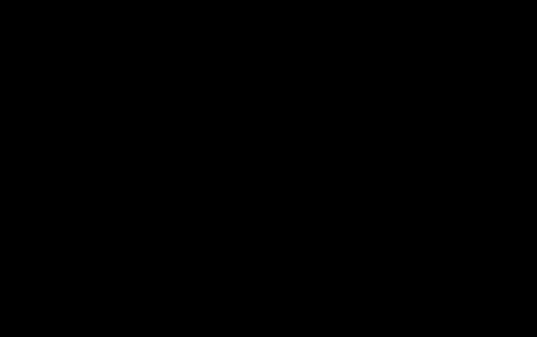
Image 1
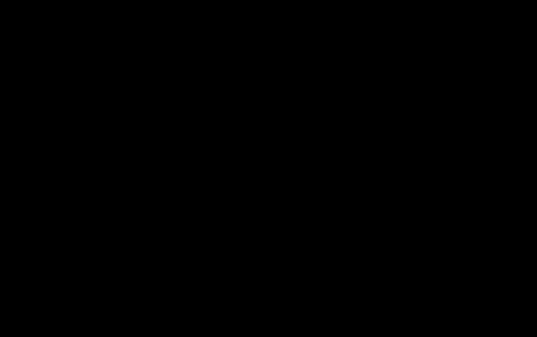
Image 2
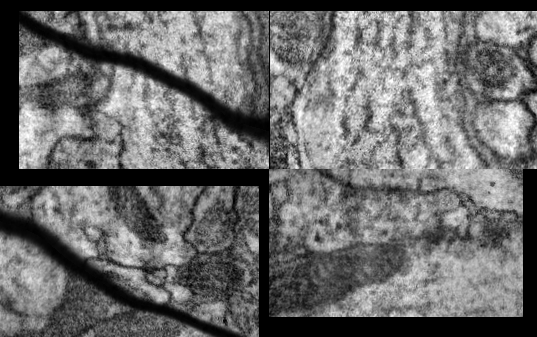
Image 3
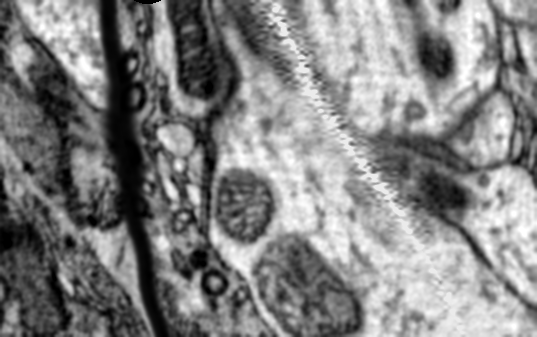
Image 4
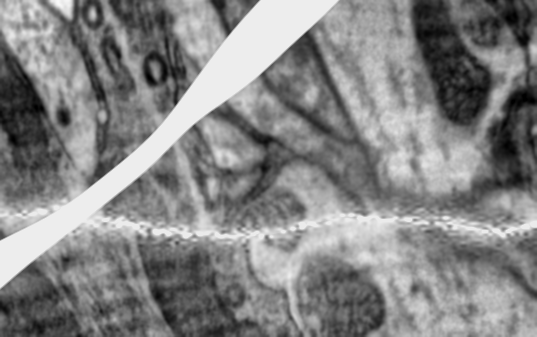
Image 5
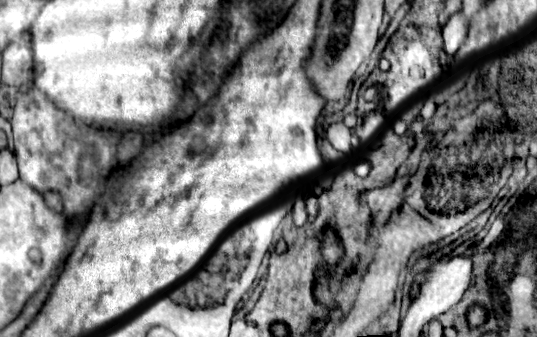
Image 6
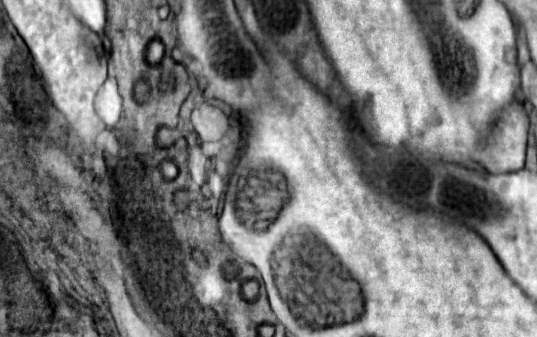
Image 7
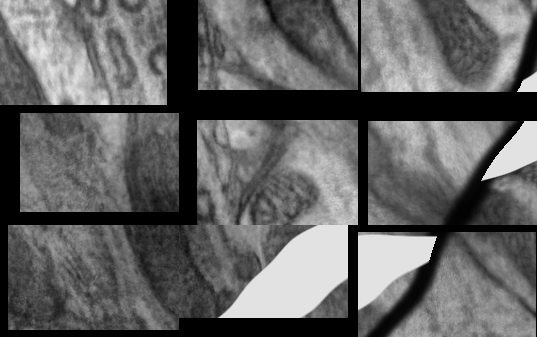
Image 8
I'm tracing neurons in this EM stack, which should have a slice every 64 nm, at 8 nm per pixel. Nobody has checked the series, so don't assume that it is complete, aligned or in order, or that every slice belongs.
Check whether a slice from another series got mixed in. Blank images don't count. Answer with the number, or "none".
3

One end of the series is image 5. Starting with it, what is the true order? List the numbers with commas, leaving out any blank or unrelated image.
5, 8, 7, 4, 6

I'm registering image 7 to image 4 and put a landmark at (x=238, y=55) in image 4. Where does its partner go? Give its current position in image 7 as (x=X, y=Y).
(x=259, y=41)

